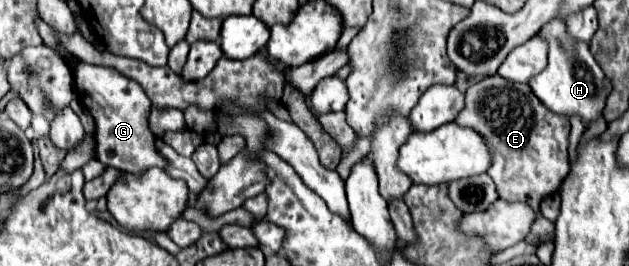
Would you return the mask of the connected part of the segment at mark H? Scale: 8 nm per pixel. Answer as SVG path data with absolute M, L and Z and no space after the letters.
M550 20L546 26L542 26L540 34L550 42L550 54L548 54L546 70L530 80L532 92L554 114L560 114L566 118L580 116L586 126L590 122L602 118L606 98L608 98L608 90L604 86L606 76L604 76L602 68L598 66L598 62L594 60L588 44L574 42L566 34L566 24L558 22L558 20Z

